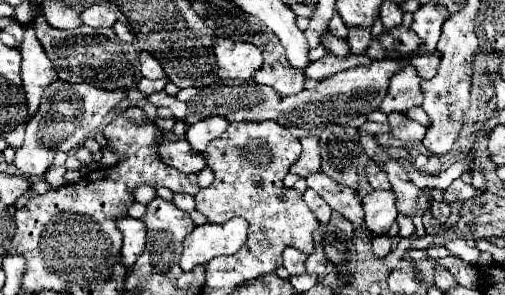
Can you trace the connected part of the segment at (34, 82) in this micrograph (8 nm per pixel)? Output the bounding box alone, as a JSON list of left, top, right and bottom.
[21,25,57,117]

